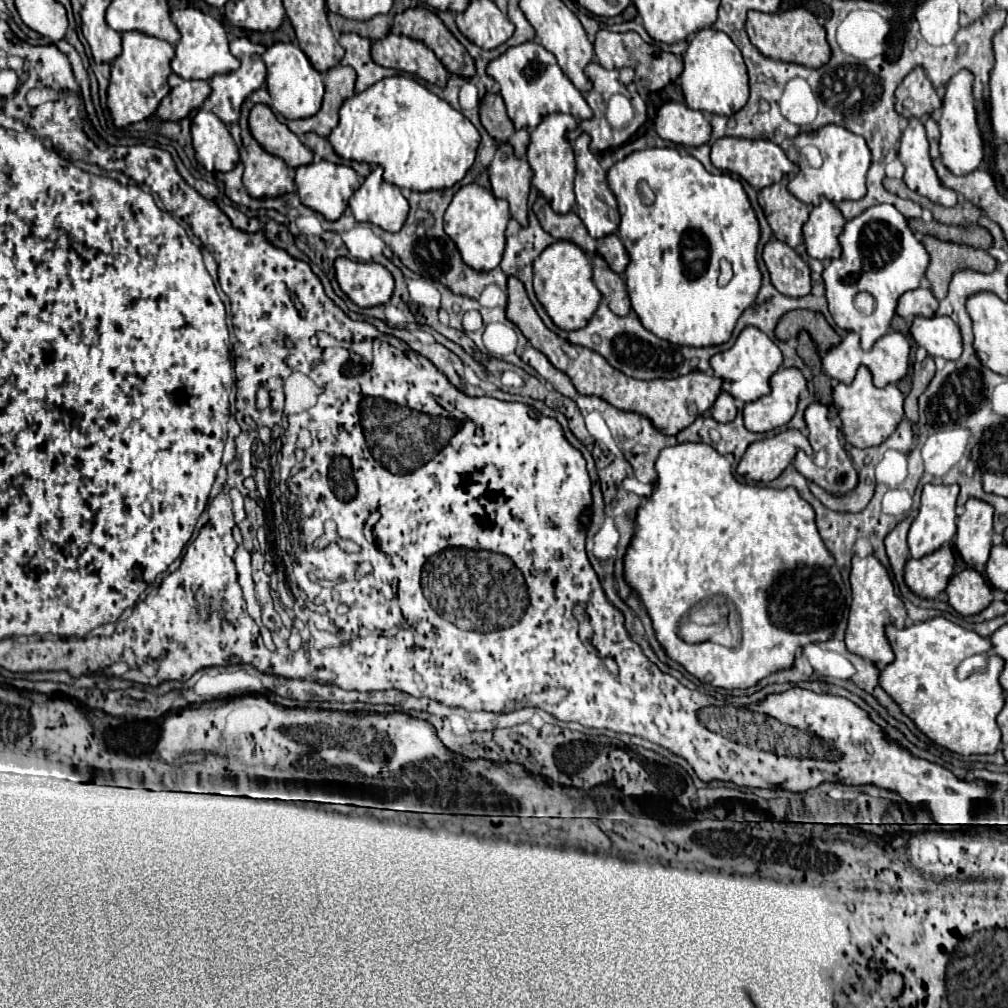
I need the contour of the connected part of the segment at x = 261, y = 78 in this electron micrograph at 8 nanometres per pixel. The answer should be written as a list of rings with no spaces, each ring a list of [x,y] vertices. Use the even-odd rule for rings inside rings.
[[[241,37],[241,39],[233,39],[231,41],[231,53],[241,61],[241,67],[233,73],[227,73],[227,75],[215,75],[209,85],[211,85],[211,95],[209,95],[209,101],[211,101],[211,111],[223,121],[223,123],[237,123],[239,119],[239,111],[241,111],[241,105],[243,101],[257,89],[263,87],[265,83],[265,75],[267,75],[267,69],[265,69],[265,63],[261,59],[265,47],[263,45],[255,45],[251,43],[249,39]]]

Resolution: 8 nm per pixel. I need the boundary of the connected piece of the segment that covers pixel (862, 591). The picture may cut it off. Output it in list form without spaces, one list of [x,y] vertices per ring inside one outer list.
[[[857,555],[853,557],[853,569],[851,569],[851,593],[853,593],[853,603],[849,609],[849,623],[845,631],[845,643],[847,649],[875,665],[887,665],[893,663],[895,655],[891,651],[891,645],[885,637],[885,627],[895,625],[895,627],[905,627],[907,611],[903,601],[895,595],[895,587],[887,575],[887,569],[873,557],[859,559]]]

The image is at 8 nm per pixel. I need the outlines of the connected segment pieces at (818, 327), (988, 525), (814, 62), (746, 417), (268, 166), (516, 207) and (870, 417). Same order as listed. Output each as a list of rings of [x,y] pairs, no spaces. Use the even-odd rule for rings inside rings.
[[[805,309],[785,313],[775,327],[775,337],[779,341],[787,341],[787,339],[793,339],[799,331],[807,331],[811,335],[811,339],[817,343],[817,349],[821,353],[829,351],[831,347],[835,347],[841,341],[841,337],[825,321],[825,317],[821,313],[805,311]]]
[[[969,499],[965,503],[965,513],[957,519],[955,547],[971,569],[985,569],[991,551],[991,535],[993,507],[981,499]]]
[[[801,7],[771,14],[749,11],[745,31],[751,43],[757,47],[757,51],[771,59],[817,69],[825,65],[831,57],[831,49],[825,41],[825,29],[817,23],[817,19],[807,9]]]
[[[779,367],[775,371],[775,377],[771,375],[769,383],[769,395],[743,407],[743,423],[753,433],[767,433],[789,423],[797,409],[797,397],[807,387],[803,373],[795,367]]]
[[[247,107],[241,111],[239,127],[241,127],[241,161],[245,165],[243,185],[255,199],[267,197],[281,197],[285,193],[295,191],[293,171],[285,165],[283,159],[267,153],[261,145],[253,139],[247,127]]]
[[[501,145],[489,165],[489,179],[495,197],[507,199],[511,205],[511,217],[527,227],[527,197],[531,189],[533,171],[525,159],[517,159],[509,145]],[[501,153],[509,153],[507,161],[501,161]]]
[[[867,367],[857,369],[855,381],[851,385],[835,385],[833,405],[837,407],[843,421],[845,441],[853,447],[873,447],[883,443],[903,419],[903,393],[895,385],[887,385],[883,389],[875,387]]]

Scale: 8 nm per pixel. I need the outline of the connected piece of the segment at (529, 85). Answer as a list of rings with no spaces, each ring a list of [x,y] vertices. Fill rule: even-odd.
[[[535,41],[509,47],[501,57],[487,65],[487,73],[499,83],[501,97],[507,105],[507,115],[515,123],[515,129],[533,129],[549,113],[569,113],[577,119],[593,117],[593,111],[589,109],[581,91],[557,65],[555,55]]]

